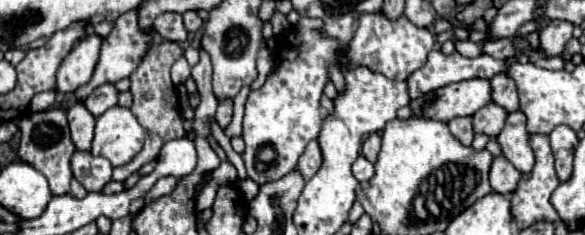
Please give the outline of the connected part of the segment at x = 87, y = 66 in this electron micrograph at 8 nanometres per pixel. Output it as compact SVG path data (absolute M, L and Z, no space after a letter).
M96 33L82 37L74 45L74 49L66 55L66 59L58 69L56 75L58 91L62 93L76 91L80 85L88 83L94 73L94 65L98 63L100 49L102 49L102 37L98 37Z

